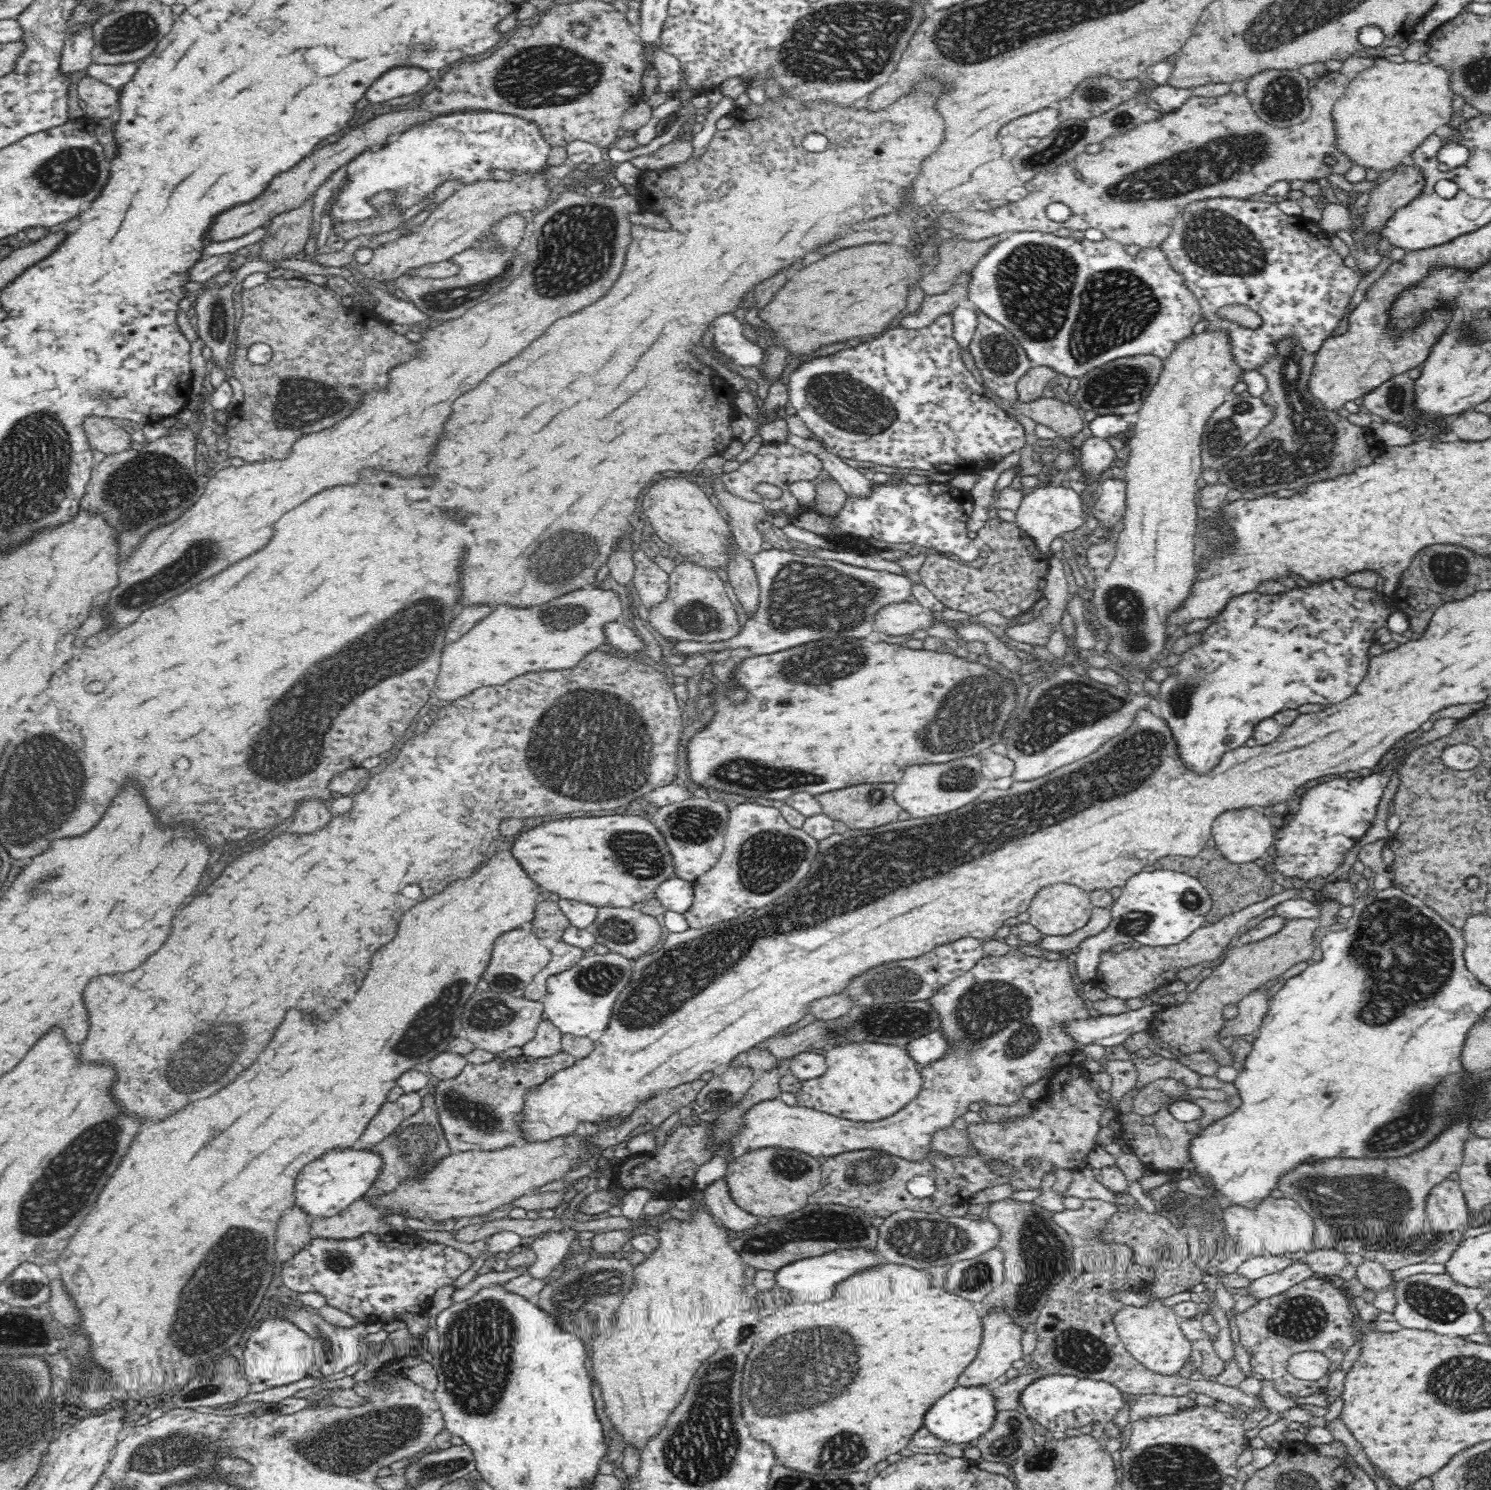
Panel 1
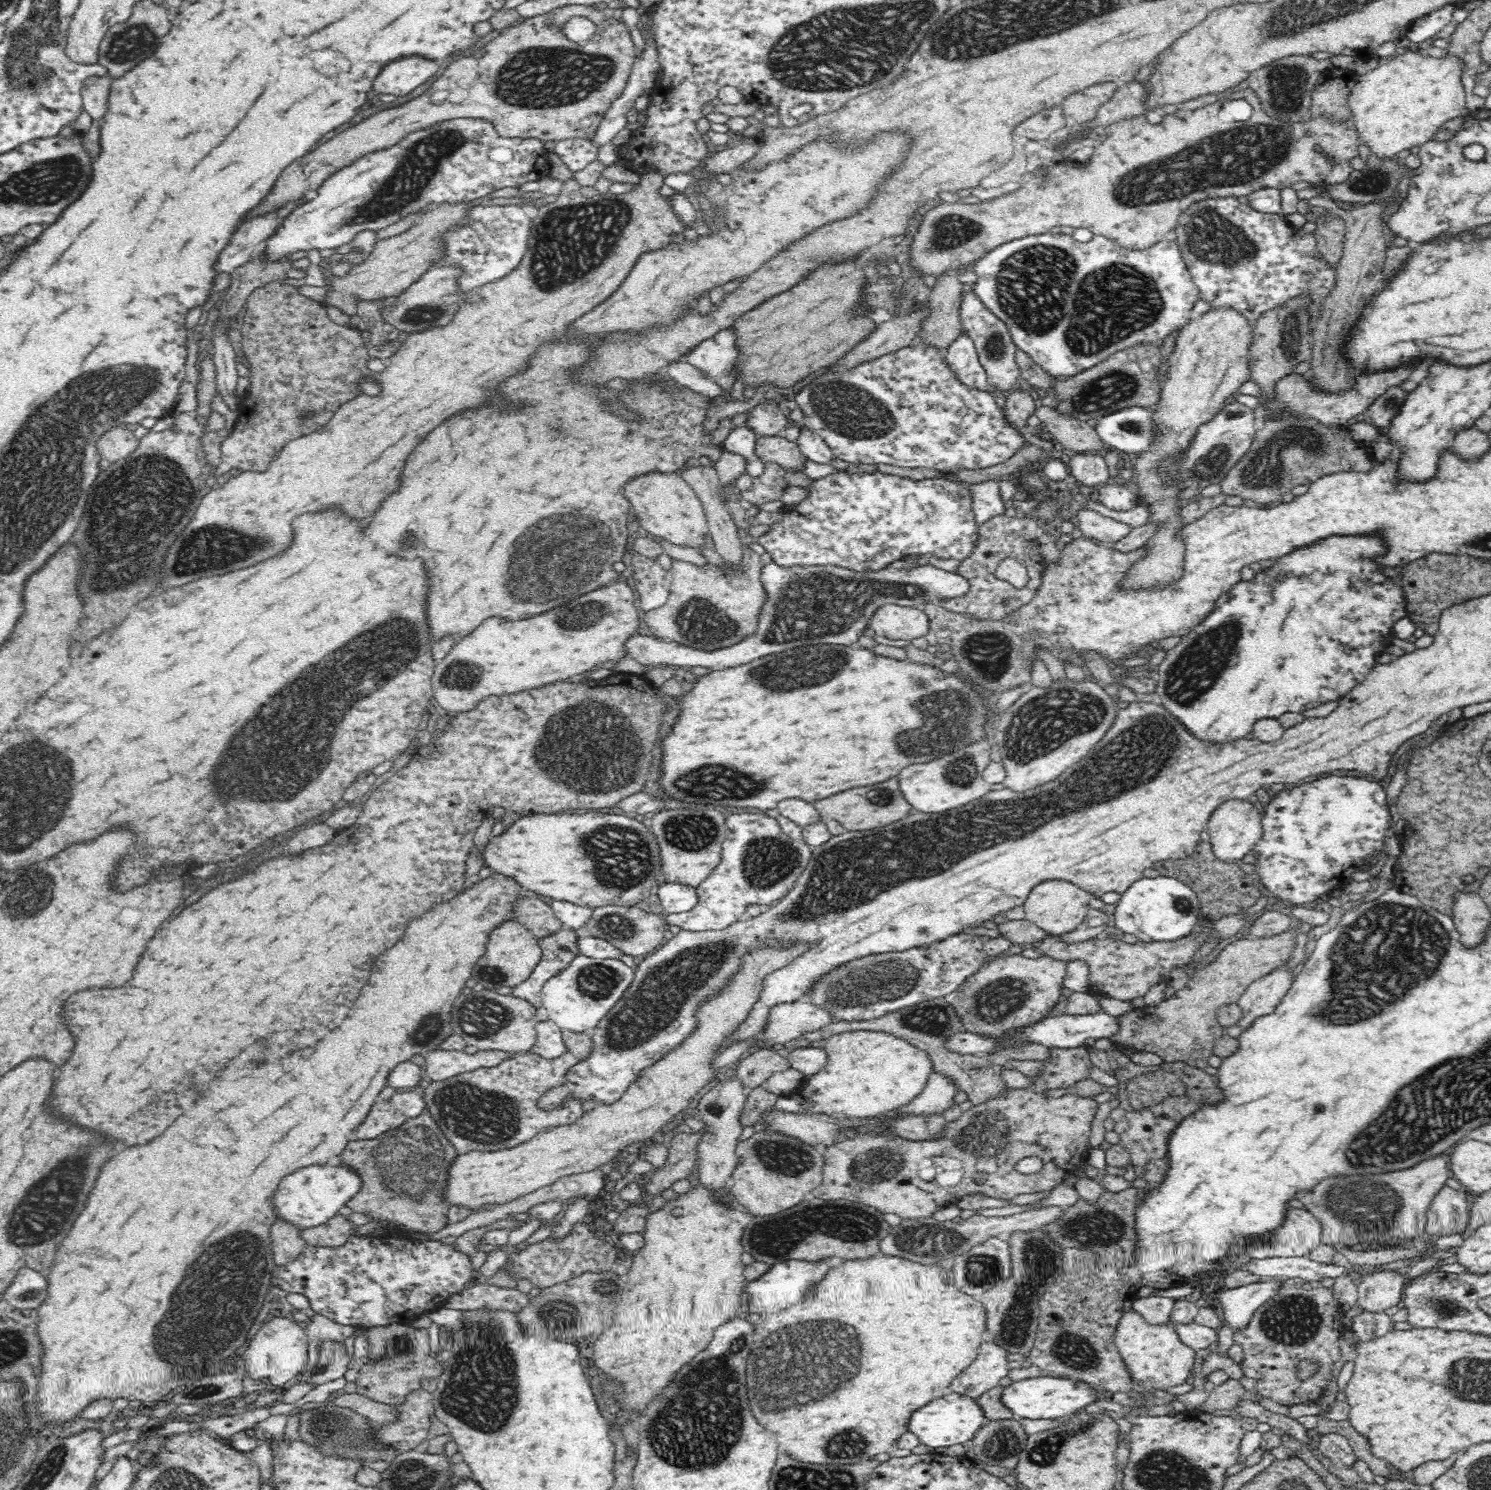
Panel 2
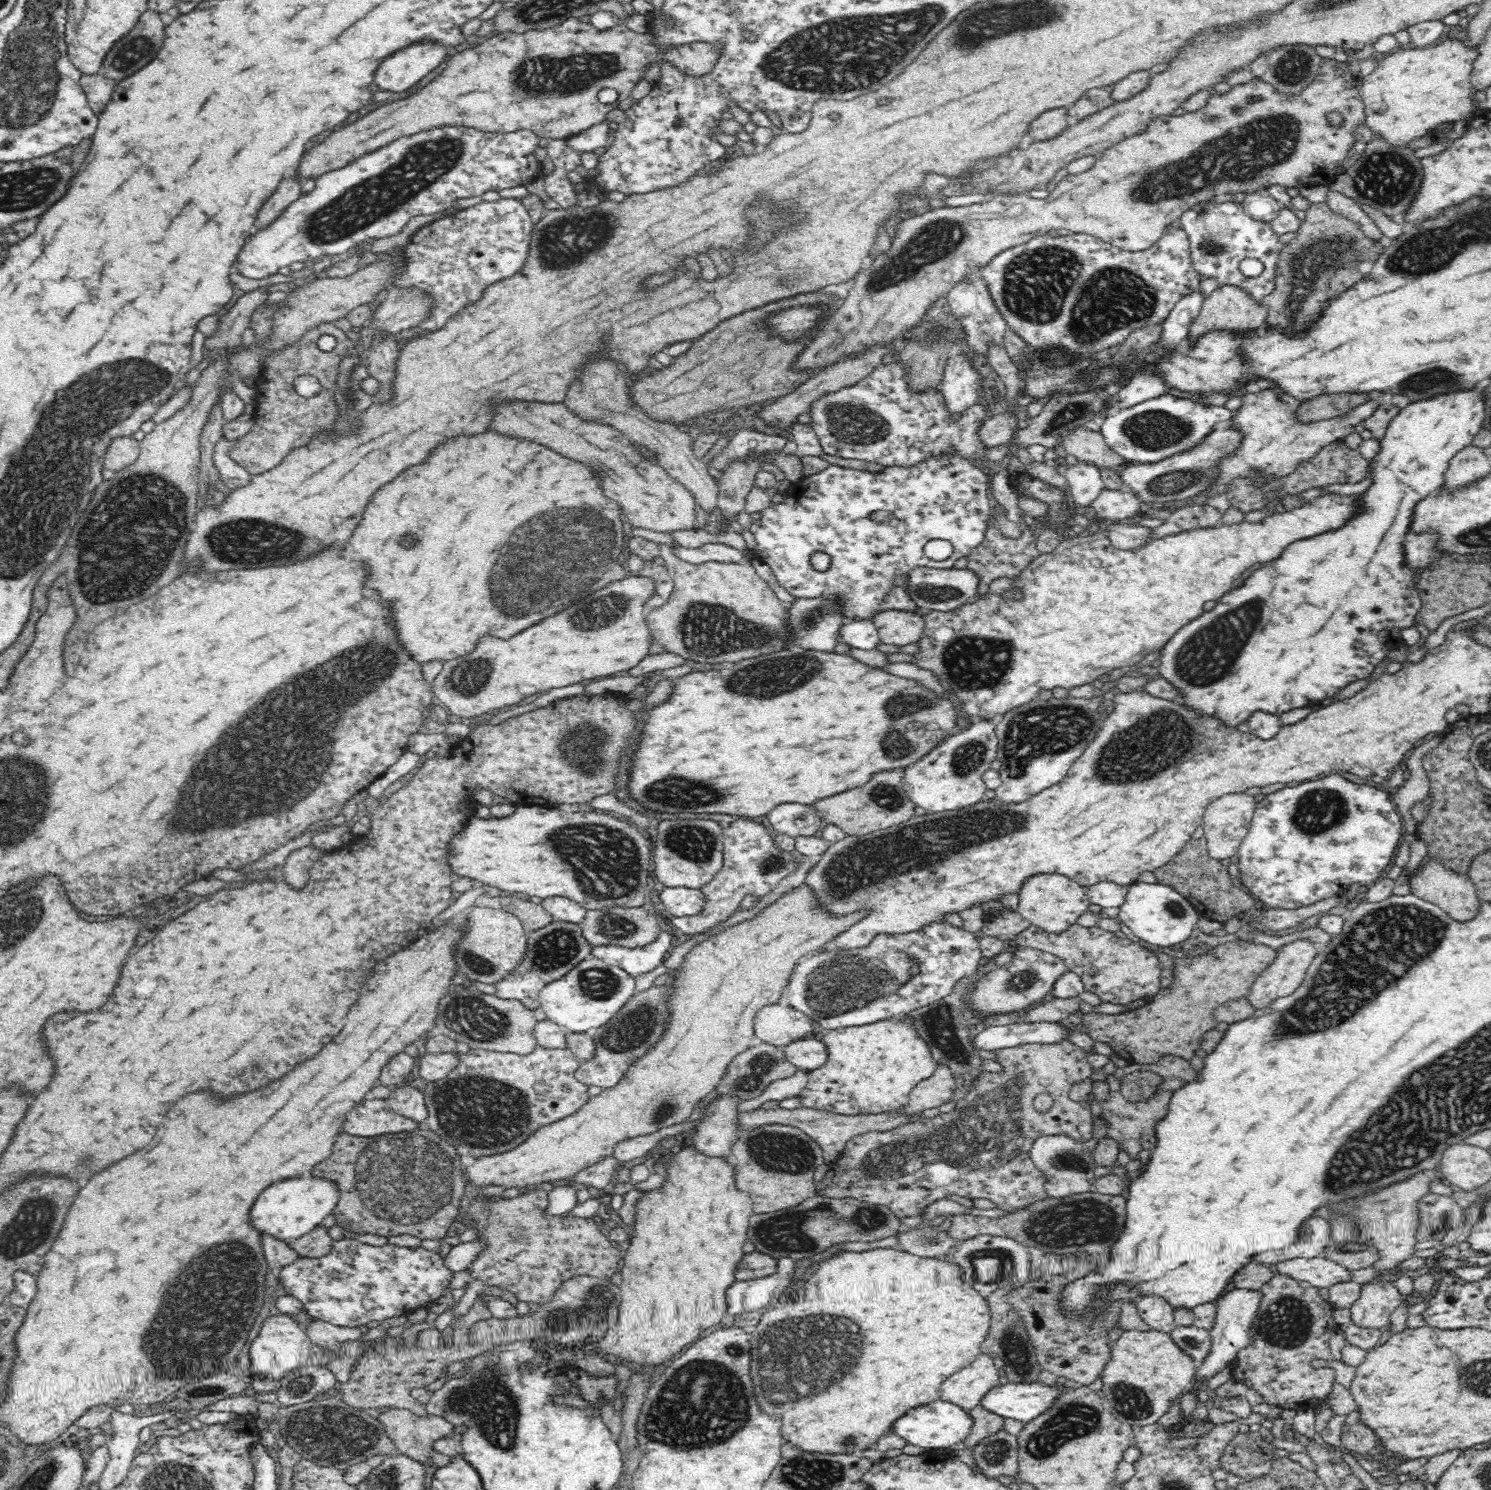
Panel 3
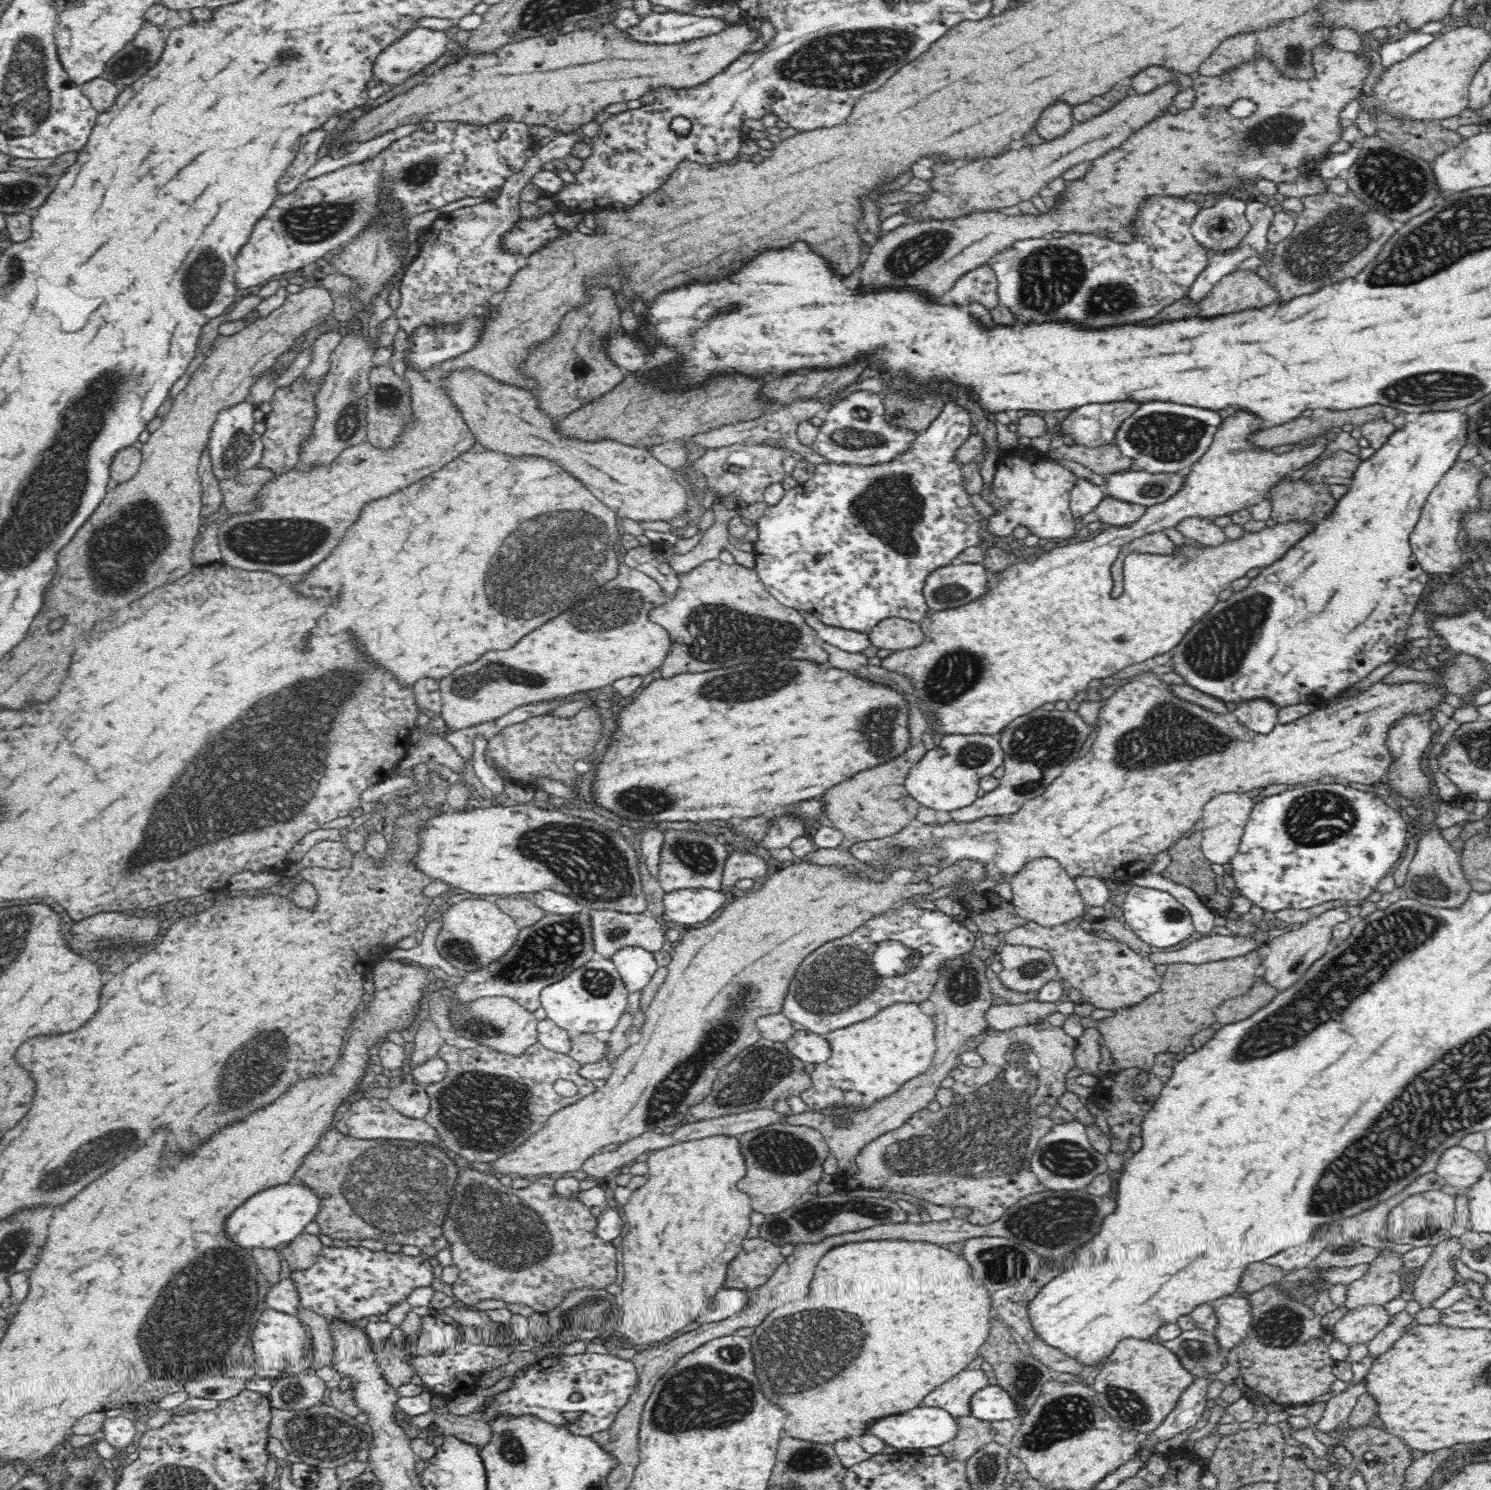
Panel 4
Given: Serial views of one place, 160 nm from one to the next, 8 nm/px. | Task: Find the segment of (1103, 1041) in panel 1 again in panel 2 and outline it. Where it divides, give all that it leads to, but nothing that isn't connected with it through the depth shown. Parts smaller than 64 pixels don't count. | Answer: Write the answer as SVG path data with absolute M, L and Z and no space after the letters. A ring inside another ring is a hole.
M1104 1011L1096 1013L1096 1014L1089 1014L1089 1015L1066 1015L1066 1014L1063 1014L1060 1016L1046 1018L1046 1019L1042 1020L1042 1022L1038 1022L1038 1024L1034 1024L1034 1026L1030 1026L1029 1028L1024 1028L1024 1030L1020 1030L1020 1031L1022 1031L1022 1034L1016 1034L1016 1036L1012 1036L1012 1037L1018 1037L1018 1039L1030 1039L1030 1041L1032 1041L1034 1043L1043 1044L1044 1046L1051 1047L1051 1048L1062 1048L1062 1049L1076 1048L1078 1046L1083 1046L1082 1044L1084 1044L1084 1042L1086 1042L1086 1040L1104 1040L1104 1038L1108 1038L1108 1039L1112 1038L1112 1034L1116 1034L1116 1032L1120 1032L1120 1019L1118 1019L1118 1017L1116 1017L1116 1016L1110 1016L1110 1014L1104 1013Z

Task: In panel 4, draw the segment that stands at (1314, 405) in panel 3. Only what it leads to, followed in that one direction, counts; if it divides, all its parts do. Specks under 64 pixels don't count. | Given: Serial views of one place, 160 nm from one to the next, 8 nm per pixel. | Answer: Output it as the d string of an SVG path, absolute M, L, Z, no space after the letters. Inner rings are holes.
M1370 404L1370 406L1362 406L1362 408L1348 408L1348 410L1324 410L1324 408L1318 408L1318 410L1312 410L1310 416L1298 416L1286 424L1280 424L1280 426L1274 426L1274 428L1266 428L1260 430L1258 434L1252 436L1252 443L1254 445L1260 445L1260 447L1273 447L1279 444L1290 444L1296 441L1305 439L1306 437L1315 437L1320 433L1330 432L1330 430L1336 430L1341 428L1343 424L1352 423L1354 428L1369 420L1388 420L1392 422L1393 419L1399 414L1399 411L1388 406L1382 406L1382 404Z

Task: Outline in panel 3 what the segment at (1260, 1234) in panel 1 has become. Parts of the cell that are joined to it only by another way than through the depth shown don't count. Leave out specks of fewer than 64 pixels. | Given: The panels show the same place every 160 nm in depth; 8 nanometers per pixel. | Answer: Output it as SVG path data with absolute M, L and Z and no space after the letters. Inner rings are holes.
M1310 1216L1302 1222L1291 1245L1275 1252L1253 1256L1252 1260L1270 1266L1282 1259L1314 1258L1323 1254L1329 1242L1332 1242L1330 1223L1319 1216Z

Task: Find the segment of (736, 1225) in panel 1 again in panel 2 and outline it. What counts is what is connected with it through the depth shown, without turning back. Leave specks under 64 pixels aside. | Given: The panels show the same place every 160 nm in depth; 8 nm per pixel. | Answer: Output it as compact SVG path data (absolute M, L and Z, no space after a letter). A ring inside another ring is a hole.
M733 1077L722 1080L719 1083L713 1083L704 1090L702 1098L698 1100L698 1117L708 1127L707 1136L699 1145L699 1184L707 1188L711 1192L711 1196L714 1196L714 1199L716 1199L716 1203L722 1205L722 1207L726 1207L727 1210L738 1210L739 1208L733 1194L730 1192L728 1180L732 1177L738 1164L736 1148L743 1127L739 1125L737 1118L740 1111L744 1108L748 1091L749 1089L746 1088L746 1085L740 1079Z

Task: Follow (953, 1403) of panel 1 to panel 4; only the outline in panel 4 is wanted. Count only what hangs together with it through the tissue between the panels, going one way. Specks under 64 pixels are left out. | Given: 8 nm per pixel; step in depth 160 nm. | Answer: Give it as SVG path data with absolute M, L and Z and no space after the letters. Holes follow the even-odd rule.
M922 1405L906 1413L902 1413L900 1416L893 1415L876 1420L870 1426L868 1432L882 1437L888 1445L899 1450L909 1449L918 1452L922 1448L936 1448L954 1440L958 1436L958 1428L960 1428L958 1417L954 1417L946 1409L936 1405Z

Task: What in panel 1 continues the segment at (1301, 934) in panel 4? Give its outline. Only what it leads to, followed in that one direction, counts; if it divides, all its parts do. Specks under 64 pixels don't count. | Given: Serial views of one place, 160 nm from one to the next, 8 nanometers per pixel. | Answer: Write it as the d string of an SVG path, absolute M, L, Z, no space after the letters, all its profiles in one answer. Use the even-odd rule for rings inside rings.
M1263 987L1254 990L1238 1003L1238 1016L1225 1020L1215 1034L1216 1038L1236 1038L1239 1036L1256 1035L1262 1026L1264 1017L1269 1009L1267 990Z

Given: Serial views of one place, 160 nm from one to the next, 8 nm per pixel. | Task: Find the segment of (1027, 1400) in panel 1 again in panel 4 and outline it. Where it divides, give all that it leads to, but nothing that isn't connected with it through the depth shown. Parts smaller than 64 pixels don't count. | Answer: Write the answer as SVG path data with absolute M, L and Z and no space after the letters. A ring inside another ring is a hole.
M998 1384L986 1386L974 1394L970 1408L972 1416L988 1421L1010 1420L1017 1423L1026 1414L1022 1405Z

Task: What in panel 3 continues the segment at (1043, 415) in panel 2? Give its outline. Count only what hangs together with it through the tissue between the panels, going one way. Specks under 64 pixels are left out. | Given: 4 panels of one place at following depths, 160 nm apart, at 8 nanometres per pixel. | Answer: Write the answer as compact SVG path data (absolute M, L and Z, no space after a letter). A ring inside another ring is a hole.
M1084 425L1064 430L1060 434L1060 445L1062 452L1072 455L1078 461L1092 463L1099 468L1110 468L1111 466L1126 463L1103 439L1101 432L1094 432Z

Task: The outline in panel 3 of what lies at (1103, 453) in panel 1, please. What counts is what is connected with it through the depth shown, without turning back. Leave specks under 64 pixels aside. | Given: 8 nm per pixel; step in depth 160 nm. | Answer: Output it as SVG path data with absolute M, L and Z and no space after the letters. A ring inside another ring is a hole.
M1079 461L1065 471L1067 486L1074 503L1091 509L1093 500L1104 489L1100 468L1089 462Z

